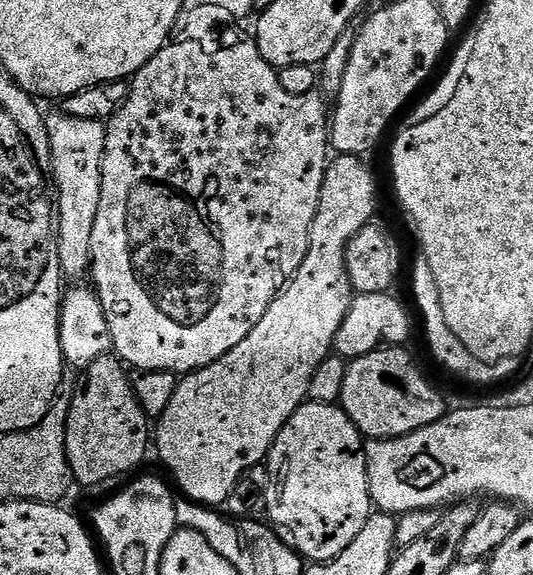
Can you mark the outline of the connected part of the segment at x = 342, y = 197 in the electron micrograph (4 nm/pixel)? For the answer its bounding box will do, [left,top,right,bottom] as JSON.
[156,155,378,506]

